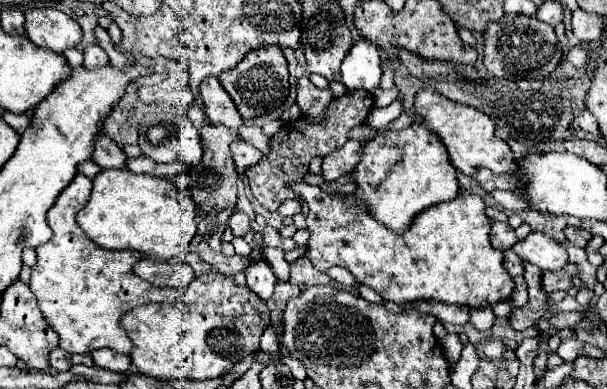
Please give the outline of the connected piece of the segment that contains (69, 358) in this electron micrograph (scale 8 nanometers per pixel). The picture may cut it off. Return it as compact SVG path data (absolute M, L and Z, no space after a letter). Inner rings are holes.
M59 347L53 349L51 355L49 355L49 365L53 369L57 369L57 371L69 371L77 363L93 365L93 359L91 359L91 355L71 355L71 353L67 353L67 351L59 349Z

